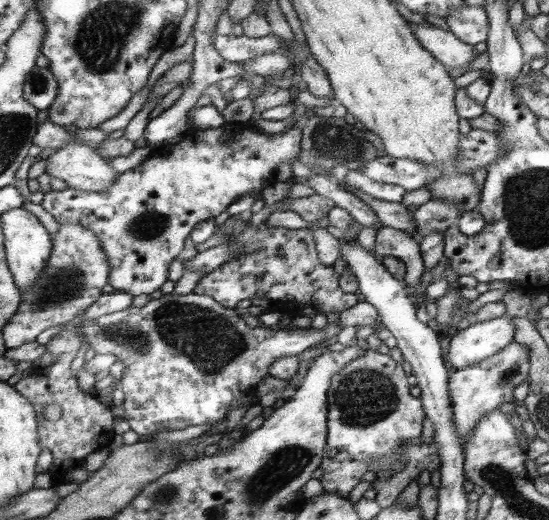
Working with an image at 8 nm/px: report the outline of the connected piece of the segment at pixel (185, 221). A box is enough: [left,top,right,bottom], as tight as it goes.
[41,126,302,297]

